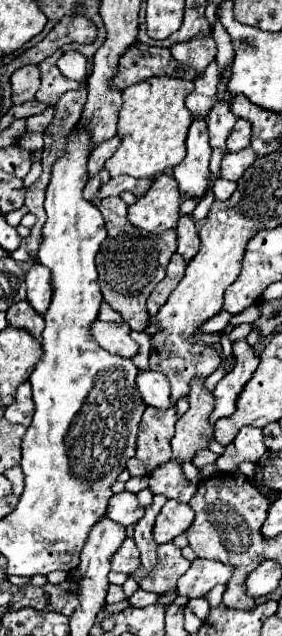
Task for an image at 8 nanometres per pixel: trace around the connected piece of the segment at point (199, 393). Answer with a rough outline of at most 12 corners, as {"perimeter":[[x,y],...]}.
{"perimeter":[[191,382],[189,410],[177,420],[173,460],[191,462],[207,448],[213,394]]}

